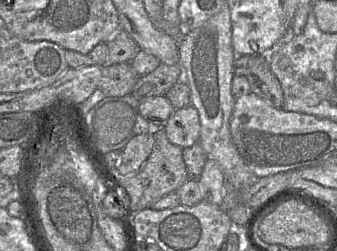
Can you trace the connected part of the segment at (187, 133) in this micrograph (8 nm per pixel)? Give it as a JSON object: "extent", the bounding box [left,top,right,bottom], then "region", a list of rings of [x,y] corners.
{"extent":[163,106,200,148],"region":[[[192,106],[175,109],[163,130],[168,140],[180,148],[188,148],[199,142],[200,120]]]}

